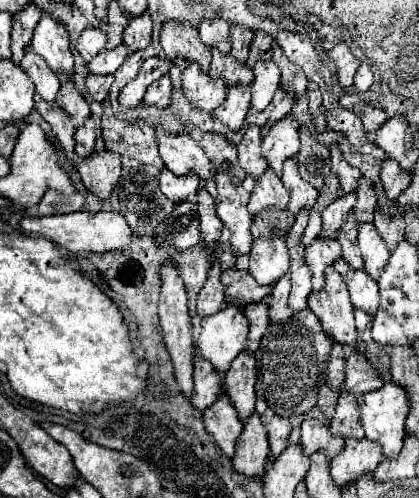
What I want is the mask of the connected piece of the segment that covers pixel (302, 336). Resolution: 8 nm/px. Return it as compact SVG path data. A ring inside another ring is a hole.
M305 308L285 322L273 322L255 352L257 384L255 392L279 416L303 416L317 404L317 392L327 382L327 362L333 340L321 328L319 318Z

